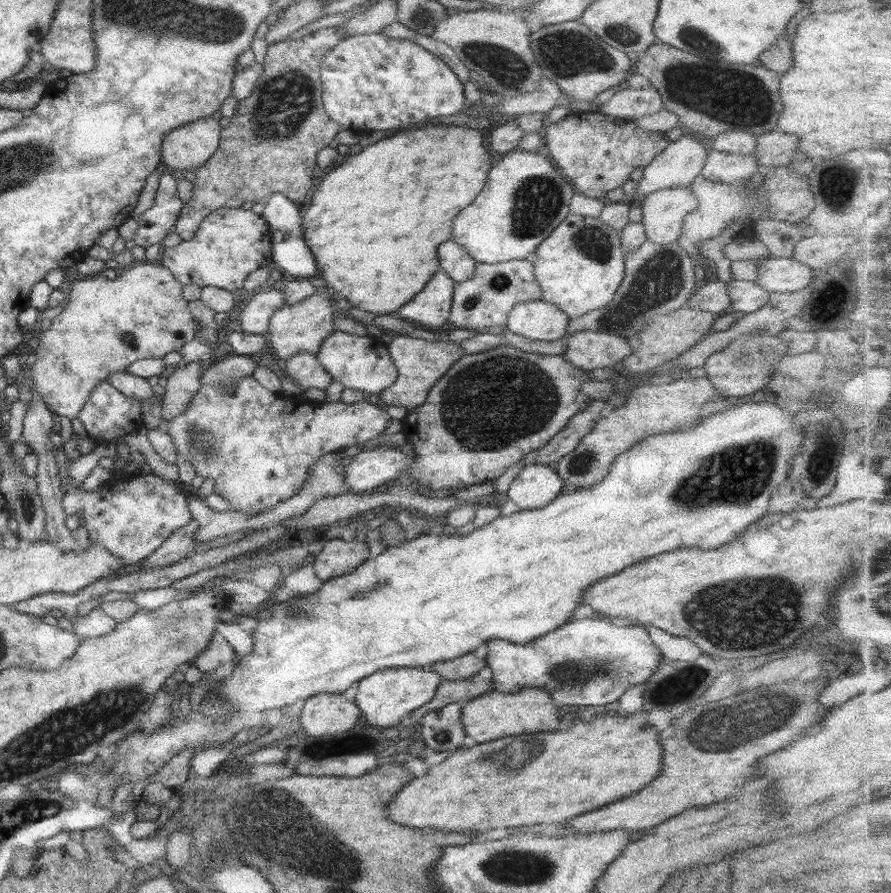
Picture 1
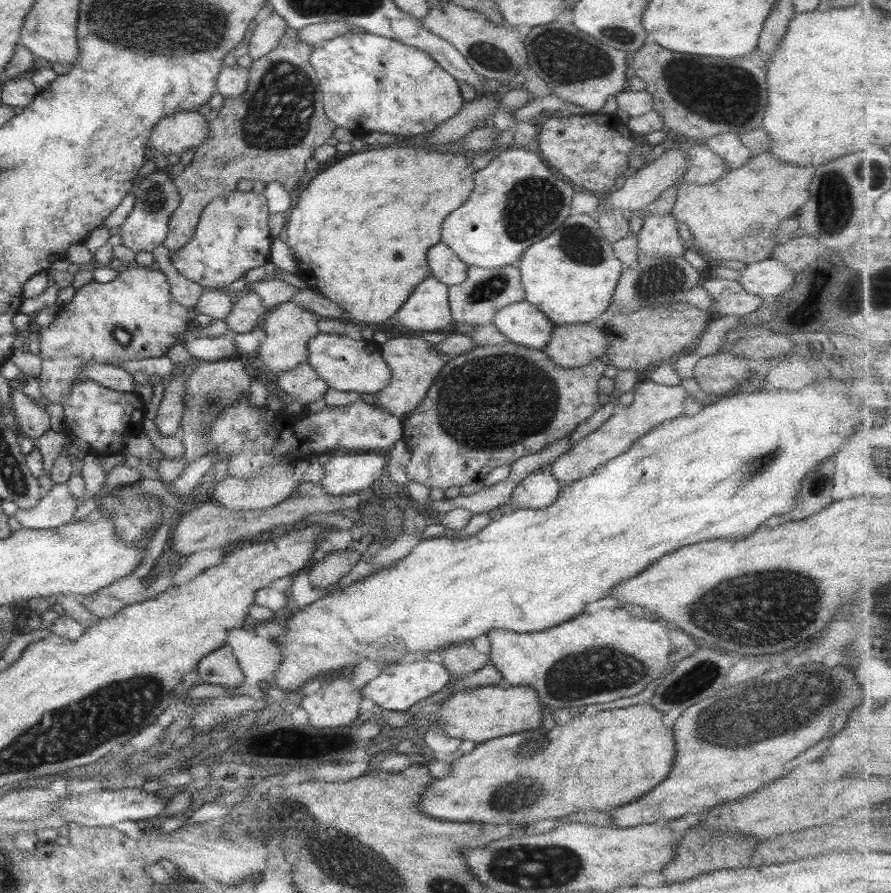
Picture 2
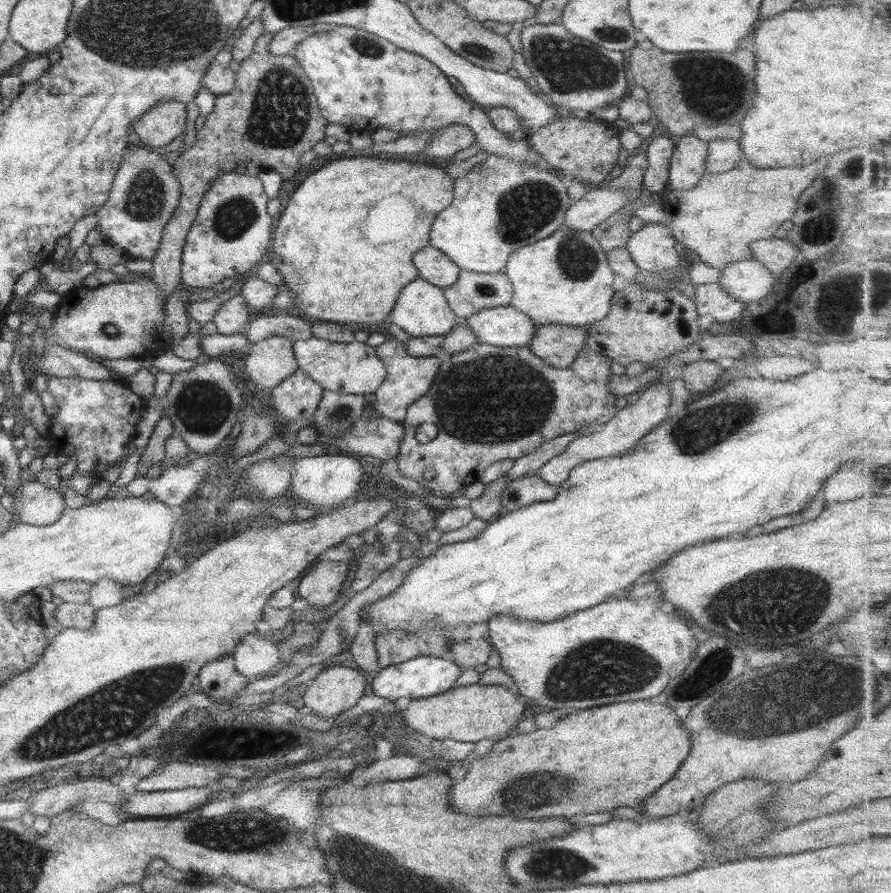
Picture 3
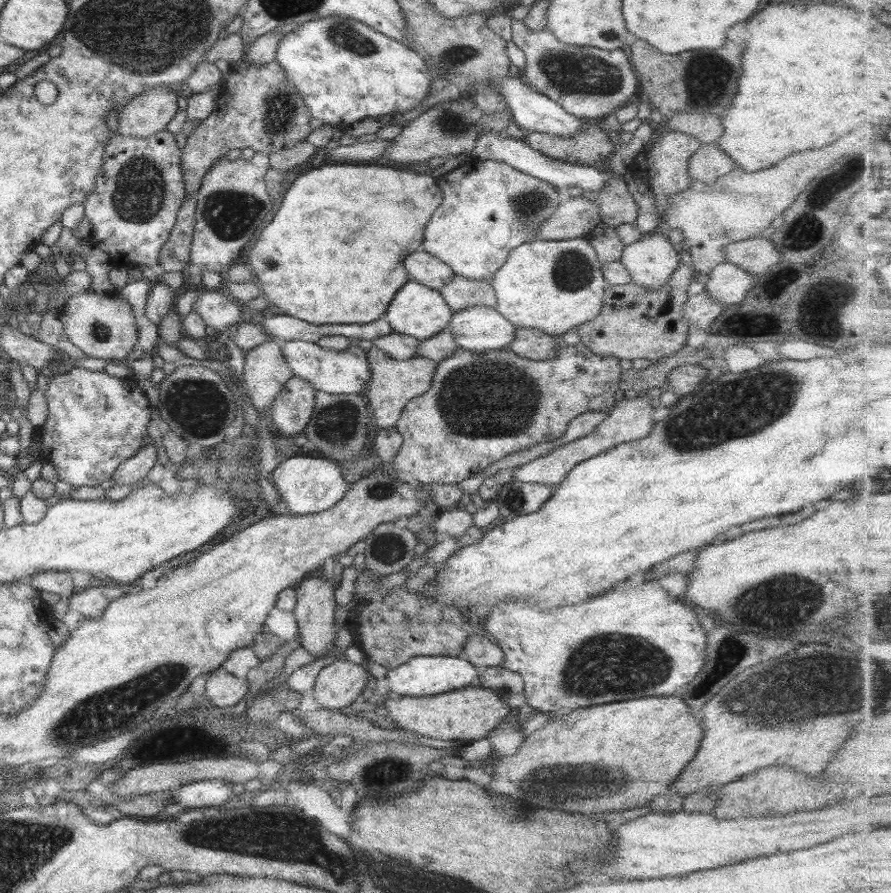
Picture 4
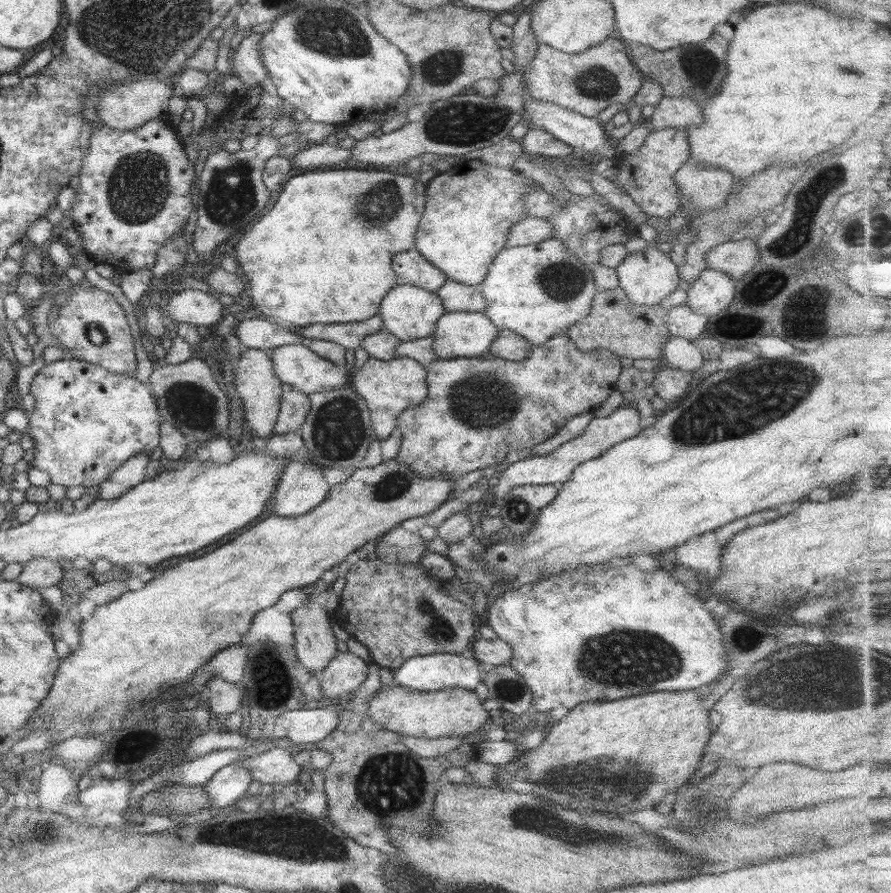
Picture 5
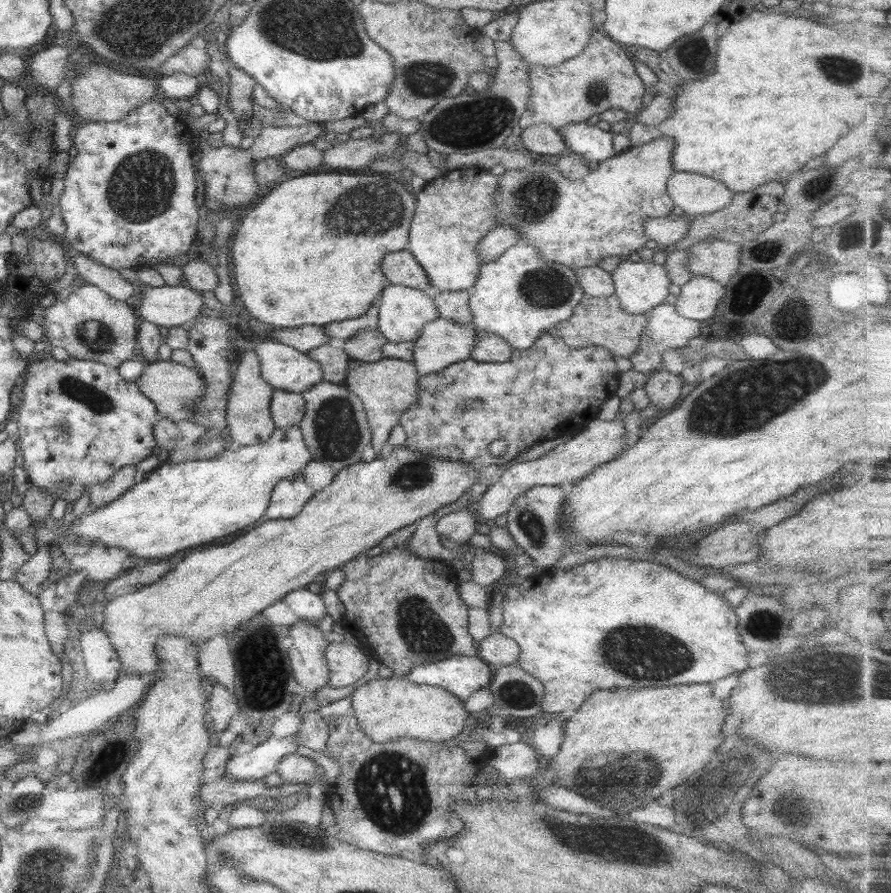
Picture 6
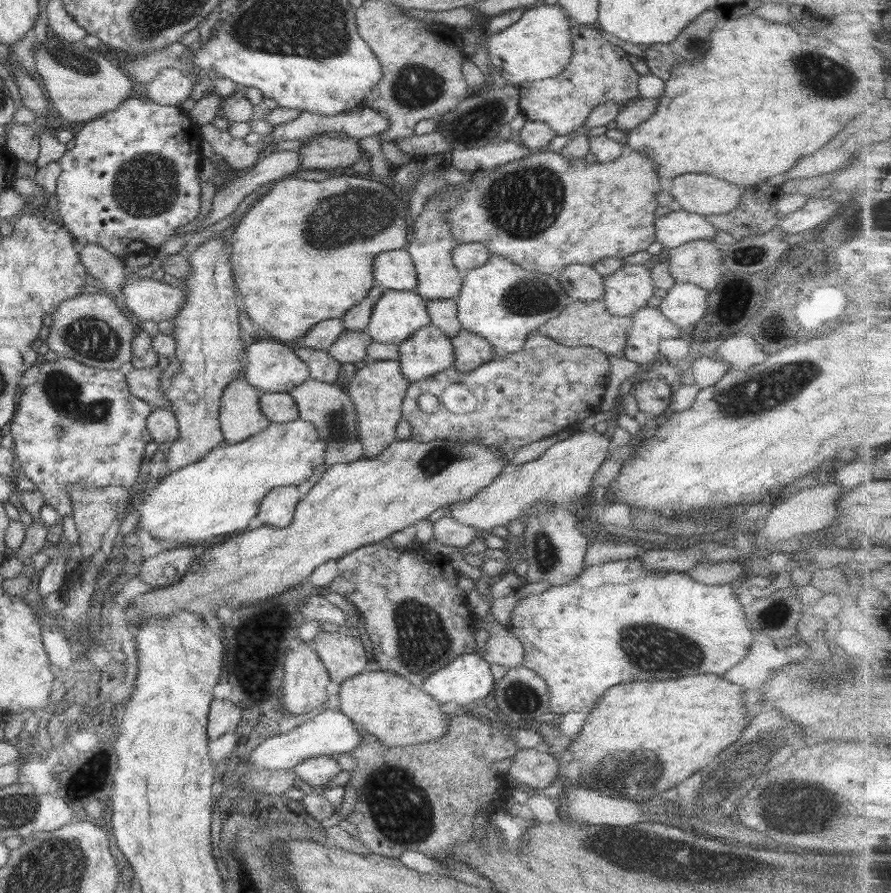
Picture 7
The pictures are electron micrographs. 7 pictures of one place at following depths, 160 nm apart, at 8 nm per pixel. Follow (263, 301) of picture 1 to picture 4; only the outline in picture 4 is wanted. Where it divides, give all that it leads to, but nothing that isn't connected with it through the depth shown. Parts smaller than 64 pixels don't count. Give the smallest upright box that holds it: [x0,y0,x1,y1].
[192,289,241,332]

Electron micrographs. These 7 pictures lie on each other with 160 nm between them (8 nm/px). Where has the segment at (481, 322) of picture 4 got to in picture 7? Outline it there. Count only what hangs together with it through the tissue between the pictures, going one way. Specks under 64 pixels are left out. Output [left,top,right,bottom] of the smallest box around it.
[398,325,454,383]

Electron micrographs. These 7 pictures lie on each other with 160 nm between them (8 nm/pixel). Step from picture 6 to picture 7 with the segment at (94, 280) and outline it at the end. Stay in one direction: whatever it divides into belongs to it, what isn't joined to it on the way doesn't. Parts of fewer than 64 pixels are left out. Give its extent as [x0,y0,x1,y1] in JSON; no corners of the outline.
[79,243,124,296]

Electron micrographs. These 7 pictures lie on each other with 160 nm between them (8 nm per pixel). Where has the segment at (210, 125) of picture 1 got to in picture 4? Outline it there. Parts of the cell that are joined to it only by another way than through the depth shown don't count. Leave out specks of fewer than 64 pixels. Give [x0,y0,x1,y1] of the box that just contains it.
[116,86,179,138]

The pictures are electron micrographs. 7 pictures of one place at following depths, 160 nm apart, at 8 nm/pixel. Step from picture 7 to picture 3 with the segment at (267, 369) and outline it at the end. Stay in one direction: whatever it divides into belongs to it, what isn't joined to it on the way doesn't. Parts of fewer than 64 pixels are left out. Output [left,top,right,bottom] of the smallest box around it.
[292,337,387,395]

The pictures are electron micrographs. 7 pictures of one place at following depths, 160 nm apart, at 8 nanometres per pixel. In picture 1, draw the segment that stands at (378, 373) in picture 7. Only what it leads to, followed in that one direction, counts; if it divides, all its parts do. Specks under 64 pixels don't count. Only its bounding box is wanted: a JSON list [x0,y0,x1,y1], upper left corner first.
[381,336,465,410]

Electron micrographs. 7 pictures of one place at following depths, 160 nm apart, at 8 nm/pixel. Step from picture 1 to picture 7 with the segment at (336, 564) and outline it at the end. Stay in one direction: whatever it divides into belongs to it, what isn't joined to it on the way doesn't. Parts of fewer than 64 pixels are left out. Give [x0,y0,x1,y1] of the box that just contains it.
[281,640,329,716]

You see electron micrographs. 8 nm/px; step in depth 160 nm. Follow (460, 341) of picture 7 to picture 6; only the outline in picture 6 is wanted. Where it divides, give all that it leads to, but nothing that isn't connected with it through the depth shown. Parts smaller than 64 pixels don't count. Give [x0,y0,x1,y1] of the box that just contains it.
[470,330,512,364]

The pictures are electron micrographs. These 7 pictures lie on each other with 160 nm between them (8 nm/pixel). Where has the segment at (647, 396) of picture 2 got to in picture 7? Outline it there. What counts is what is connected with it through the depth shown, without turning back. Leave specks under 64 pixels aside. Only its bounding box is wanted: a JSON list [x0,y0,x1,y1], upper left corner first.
[448,430,613,535]

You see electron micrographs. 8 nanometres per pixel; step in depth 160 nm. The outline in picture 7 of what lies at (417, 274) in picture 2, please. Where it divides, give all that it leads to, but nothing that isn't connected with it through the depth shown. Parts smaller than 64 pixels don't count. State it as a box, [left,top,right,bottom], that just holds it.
[229,174,411,344]

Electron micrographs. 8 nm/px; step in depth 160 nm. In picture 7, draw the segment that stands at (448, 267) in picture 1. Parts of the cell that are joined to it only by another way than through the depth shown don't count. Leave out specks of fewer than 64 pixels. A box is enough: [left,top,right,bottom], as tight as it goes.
[372,248,416,290]

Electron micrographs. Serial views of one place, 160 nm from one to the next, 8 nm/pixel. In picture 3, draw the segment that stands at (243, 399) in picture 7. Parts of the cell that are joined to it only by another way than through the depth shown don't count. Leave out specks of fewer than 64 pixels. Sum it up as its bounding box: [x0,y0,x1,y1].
[245,336,298,394]

